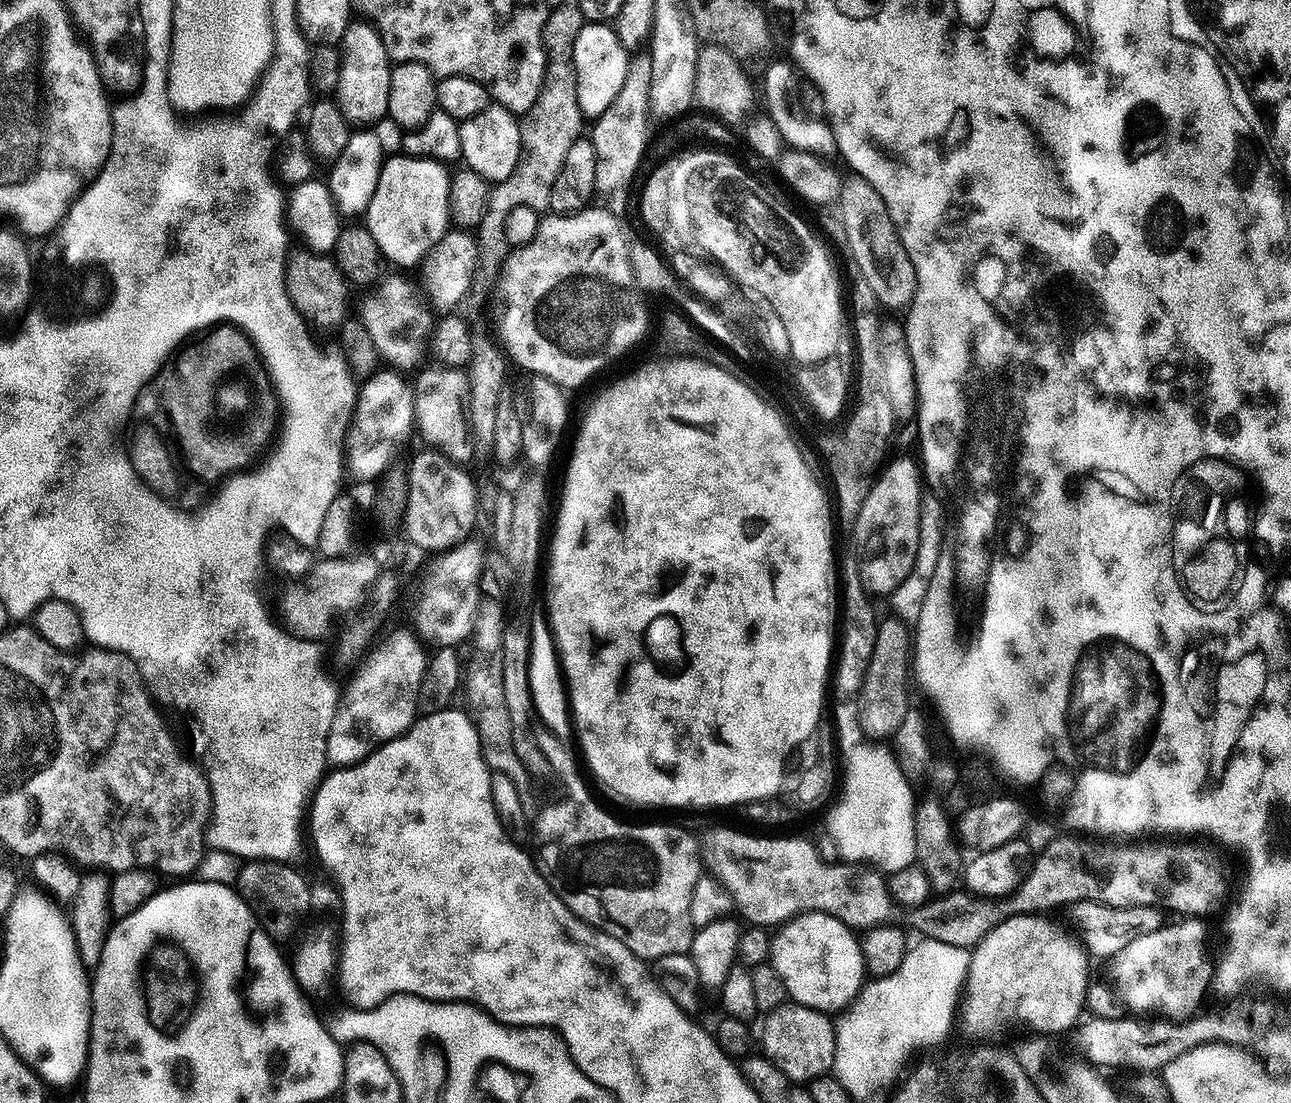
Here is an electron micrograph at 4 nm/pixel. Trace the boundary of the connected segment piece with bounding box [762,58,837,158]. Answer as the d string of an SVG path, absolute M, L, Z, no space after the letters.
M773 59L762 73L762 106L764 104L766 116L772 120L783 143L788 146L799 146L803 151L812 152L815 156L832 158L837 155L836 139L832 133L832 127L827 119L810 114L802 102L800 86L801 73L791 59Z

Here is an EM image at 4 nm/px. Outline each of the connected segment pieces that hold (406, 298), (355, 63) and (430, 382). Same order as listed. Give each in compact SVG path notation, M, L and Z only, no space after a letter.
M396 275L400 276L383 277L379 285L380 293L365 302L364 309L358 312L358 316L370 330L370 338L374 338L374 346L378 346L381 357L389 365L398 370L405 370L404 368L416 370L425 363L424 351L428 346L430 348L430 341L434 336L434 321L432 322L434 312L425 293L417 285L416 289L404 277L407 275Z
M353 19L346 26L346 34L340 40L338 47L342 74L338 78L334 99L340 105L349 124L375 126L379 120L385 119L388 115L390 74L394 67L394 62L389 58L386 46L380 37L380 31L367 19Z
M447 362L436 364L433 368L424 366L415 373L415 427L418 429L418 436L425 441L425 445L433 446L439 452L445 452L447 456L457 462L468 462L472 456L472 444L474 445L474 435L472 425L469 423L468 399L469 399L469 373L463 367L453 367Z

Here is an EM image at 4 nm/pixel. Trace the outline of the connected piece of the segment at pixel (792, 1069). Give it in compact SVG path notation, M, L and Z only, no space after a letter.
M785 1002L773 1012L763 1017L764 1029L759 1029L758 1044L763 1055L767 1056L786 1078L793 1082L811 1082L832 1072L836 1029L833 1021L825 1013L814 1010L805 1004Z

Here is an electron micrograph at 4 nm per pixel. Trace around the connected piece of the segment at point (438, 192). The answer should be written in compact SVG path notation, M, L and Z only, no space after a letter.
M392 154L380 166L378 186L374 186L374 198L370 198L370 206L366 213L368 233L378 242L378 250L389 265L397 264L397 269L408 270L423 265L426 257L436 244L450 231L448 215L448 199L450 198L450 172L438 160L427 160L417 156Z

